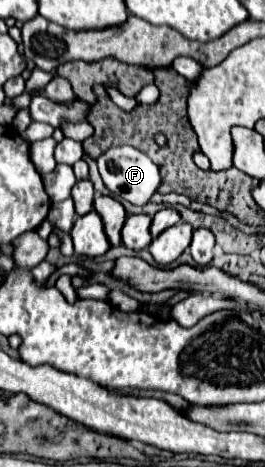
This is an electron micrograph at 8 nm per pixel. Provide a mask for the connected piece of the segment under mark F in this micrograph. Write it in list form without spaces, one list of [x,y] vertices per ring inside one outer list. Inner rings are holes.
[[[113,146],[109,148],[103,156],[97,158],[97,166],[99,166],[99,174],[105,182],[105,186],[119,198],[135,204],[135,206],[145,206],[151,196],[159,190],[161,184],[161,174],[159,168],[153,164],[153,160],[143,154],[141,150],[133,148],[133,146]]]

